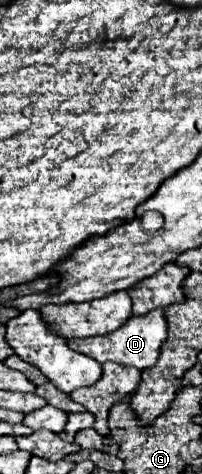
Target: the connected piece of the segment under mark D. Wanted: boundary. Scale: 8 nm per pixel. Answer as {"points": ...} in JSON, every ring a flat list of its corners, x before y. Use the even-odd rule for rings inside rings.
{"points":[[156,308,144,316,132,316,124,326,120,326,118,330,104,334,104,336,94,336,94,338,72,338,68,340,68,346,76,352,82,352,90,358,94,358,96,362,104,364,104,362,116,362,122,366,136,366,140,370,154,366,158,356,160,356,160,346,164,344,168,336,168,324,164,320,164,310]]}

